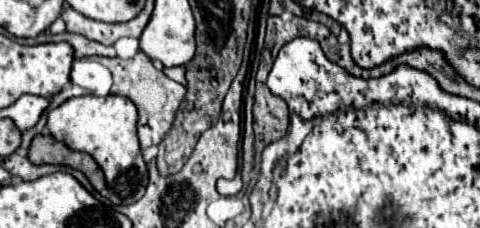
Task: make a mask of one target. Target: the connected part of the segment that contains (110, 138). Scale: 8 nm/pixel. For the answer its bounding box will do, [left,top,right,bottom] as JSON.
[48,95,150,205]

